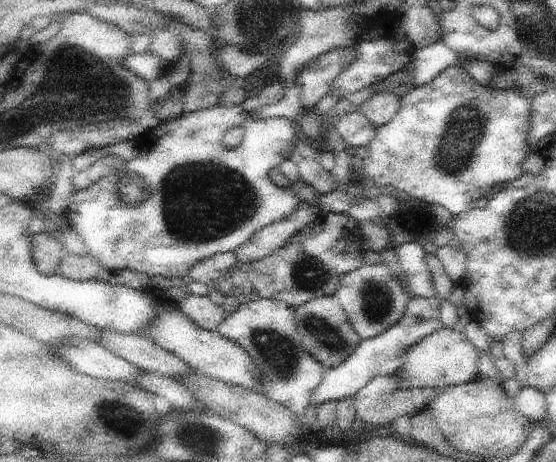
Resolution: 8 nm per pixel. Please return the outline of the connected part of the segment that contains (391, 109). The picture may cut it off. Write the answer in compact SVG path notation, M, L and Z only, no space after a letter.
M377 92L360 107L362 112L377 127L390 123L401 108L401 97L394 92Z

